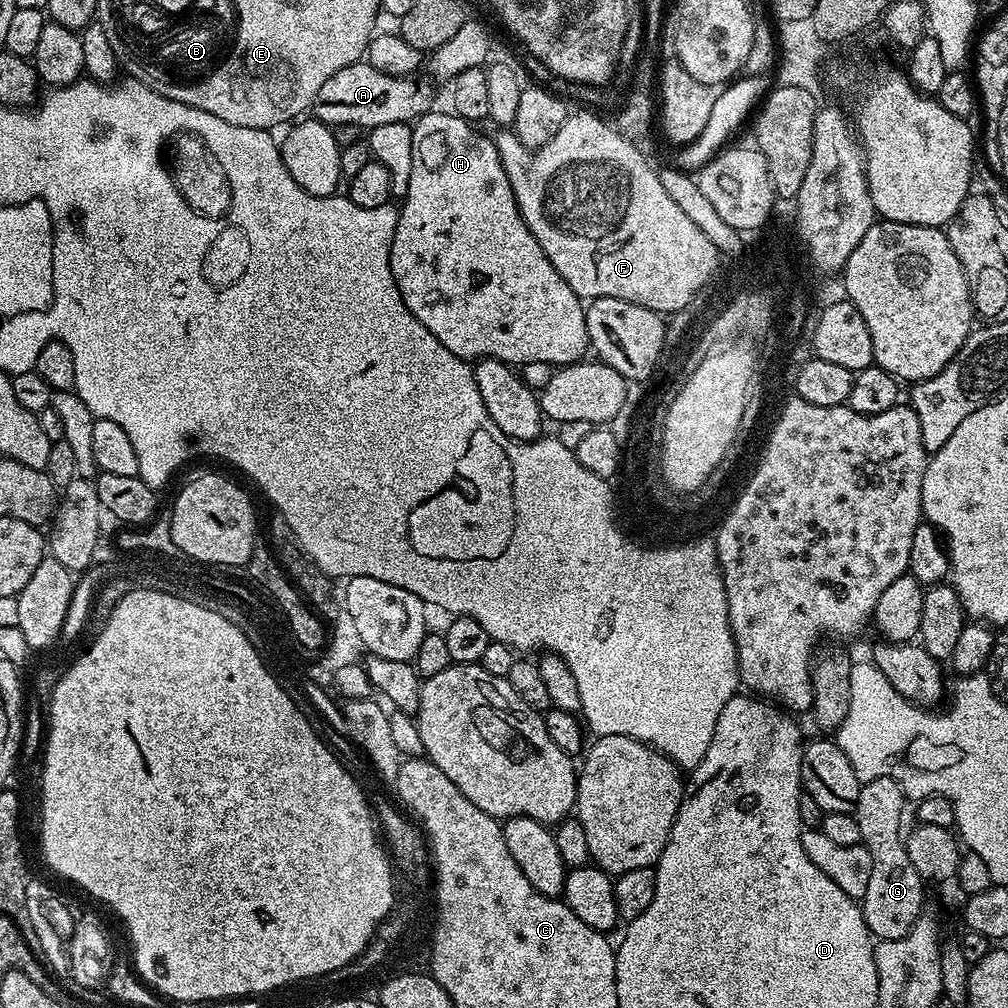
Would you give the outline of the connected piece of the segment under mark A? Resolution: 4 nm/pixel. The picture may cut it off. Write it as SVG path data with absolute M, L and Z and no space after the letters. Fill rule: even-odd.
M357 62L330 74L318 90L314 101L315 119L329 126L353 124L356 128L370 130L374 126L386 126L386 122L415 121L433 107L432 88L428 84L415 84L415 79L406 76L382 74L367 62Z

